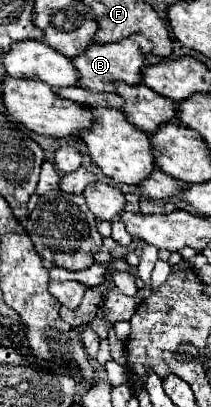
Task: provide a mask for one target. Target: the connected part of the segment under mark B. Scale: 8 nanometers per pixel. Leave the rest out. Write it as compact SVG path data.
M123 39L117 43L107 43L107 45L91 43L81 55L73 57L71 61L73 61L75 69L79 71L79 87L89 89L93 93L99 93L99 91L111 91L113 93L115 81L123 81L129 85L141 83L141 67L145 65L145 57L139 51L139 45L129 41L129 39Z

